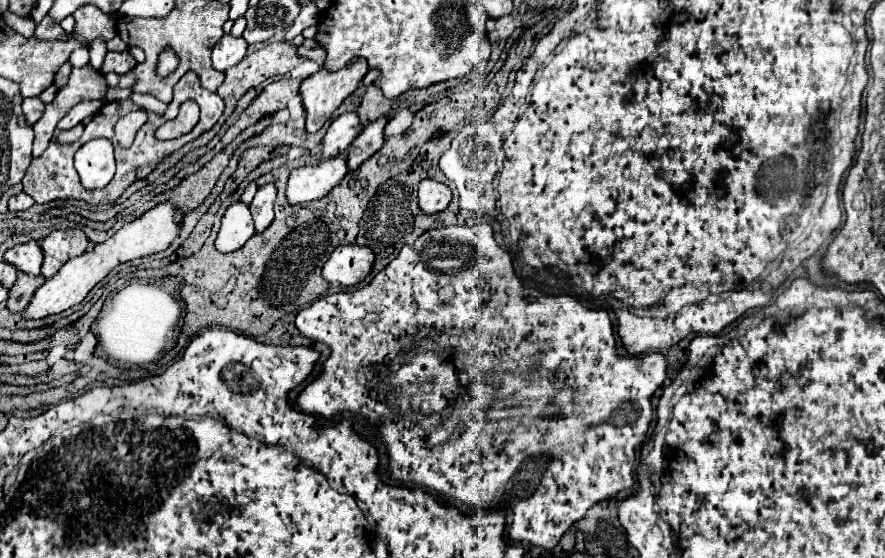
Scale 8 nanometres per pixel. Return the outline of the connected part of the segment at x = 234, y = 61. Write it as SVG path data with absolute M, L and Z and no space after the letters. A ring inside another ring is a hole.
M224 33L222 39L212 49L212 65L218 71L226 71L228 67L234 67L244 59L246 49L248 49L248 43L242 37Z

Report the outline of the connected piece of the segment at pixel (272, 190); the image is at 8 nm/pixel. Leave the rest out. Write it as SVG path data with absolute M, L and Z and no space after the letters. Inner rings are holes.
M266 183L258 189L254 201L250 203L250 211L254 217L256 233L262 233L274 219L274 201L276 201L276 185Z

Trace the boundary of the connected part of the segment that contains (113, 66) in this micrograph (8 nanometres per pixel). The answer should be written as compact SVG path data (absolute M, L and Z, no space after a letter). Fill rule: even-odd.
M108 51L106 53L106 59L104 59L104 65L102 65L102 73L110 73L110 71L114 71L114 73L120 73L120 75L124 75L124 73L128 73L132 67L136 65L136 61L130 57L130 53L112 53L112 51Z

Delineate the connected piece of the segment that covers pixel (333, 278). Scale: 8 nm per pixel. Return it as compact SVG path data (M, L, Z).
M340 245L332 251L330 259L322 267L322 277L328 283L352 287L360 283L372 269L374 255L368 247L360 245Z

